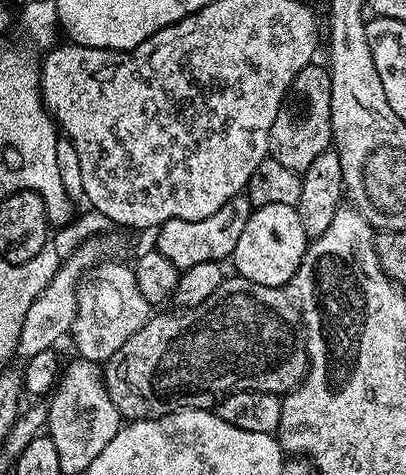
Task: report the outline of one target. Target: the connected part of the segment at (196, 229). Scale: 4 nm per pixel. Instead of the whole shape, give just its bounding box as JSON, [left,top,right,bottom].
[156,193,254,272]

